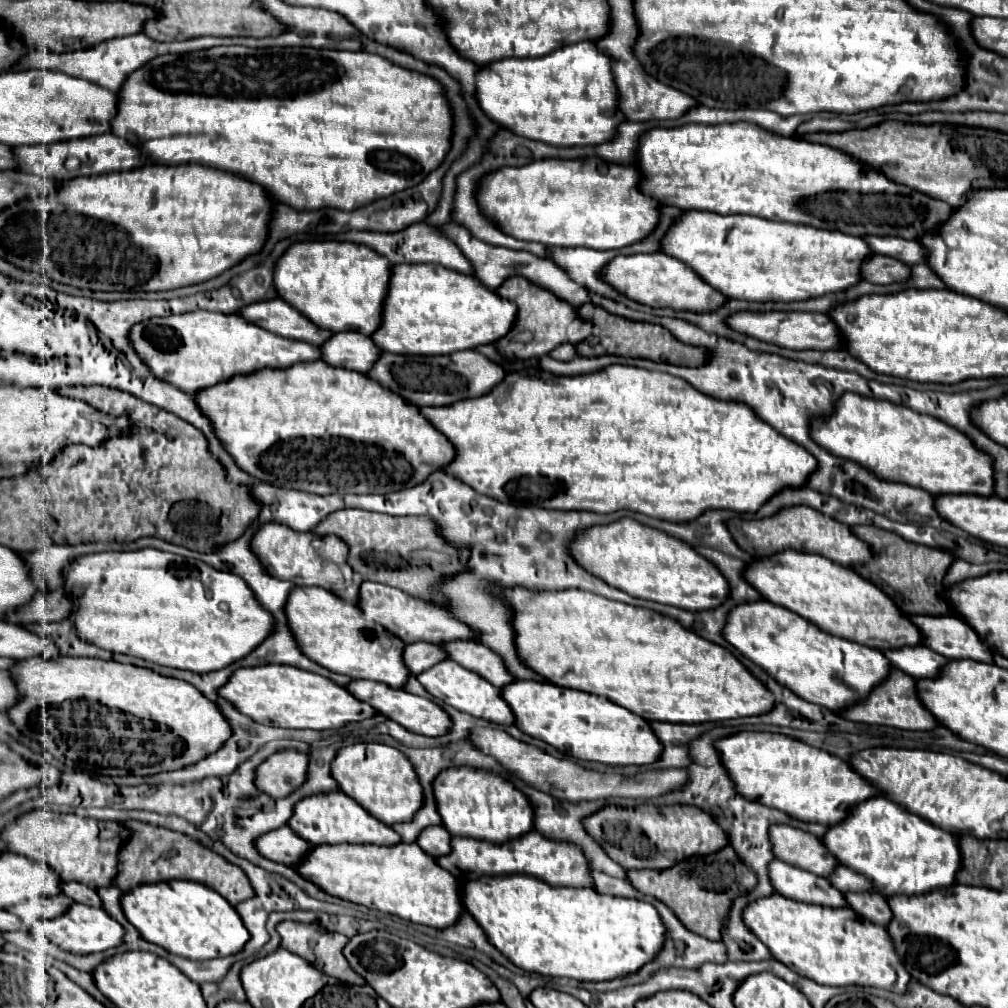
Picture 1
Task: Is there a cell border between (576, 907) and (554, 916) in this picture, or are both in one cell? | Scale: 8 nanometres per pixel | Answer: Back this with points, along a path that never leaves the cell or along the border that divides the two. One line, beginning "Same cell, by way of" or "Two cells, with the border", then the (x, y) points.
Same cell, by way of (566, 916)

